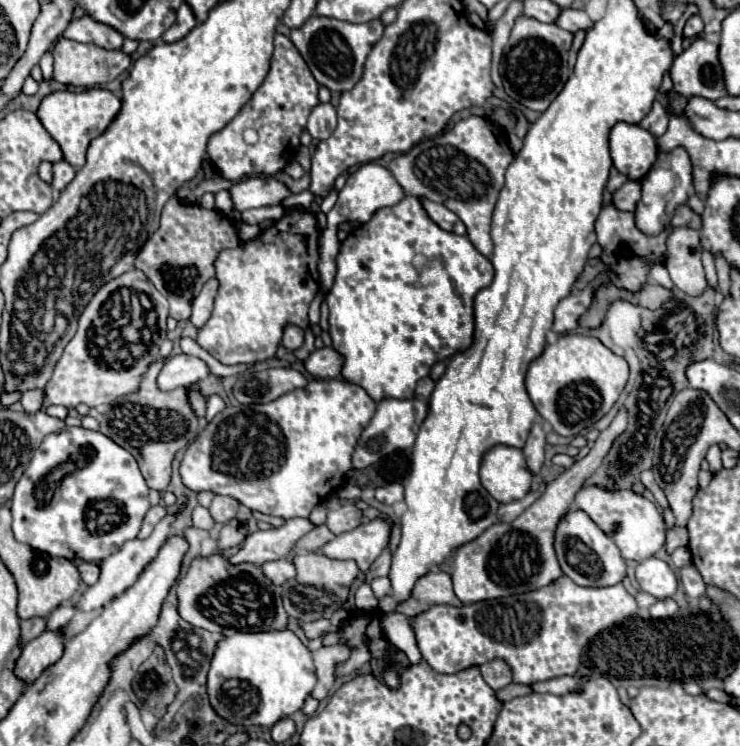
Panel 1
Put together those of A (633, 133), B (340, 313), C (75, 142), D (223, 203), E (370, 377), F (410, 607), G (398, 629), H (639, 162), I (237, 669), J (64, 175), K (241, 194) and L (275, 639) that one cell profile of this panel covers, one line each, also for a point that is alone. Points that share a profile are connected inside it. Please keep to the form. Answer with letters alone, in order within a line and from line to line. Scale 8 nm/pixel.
A H
B E
C
D
F
G
I L
J
K

